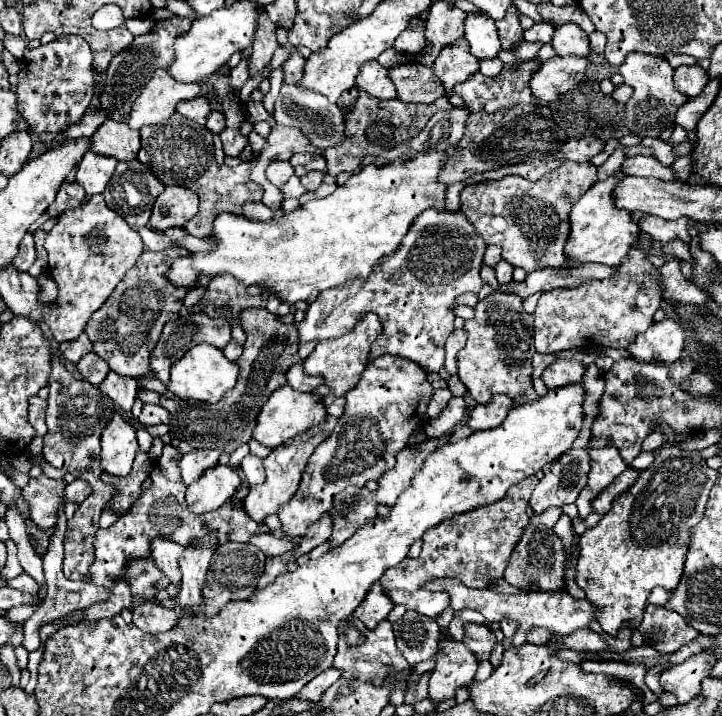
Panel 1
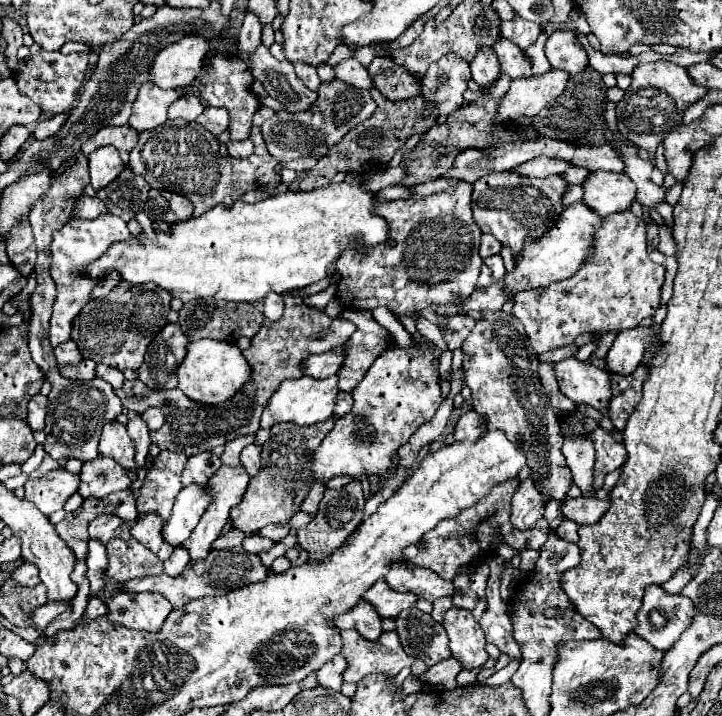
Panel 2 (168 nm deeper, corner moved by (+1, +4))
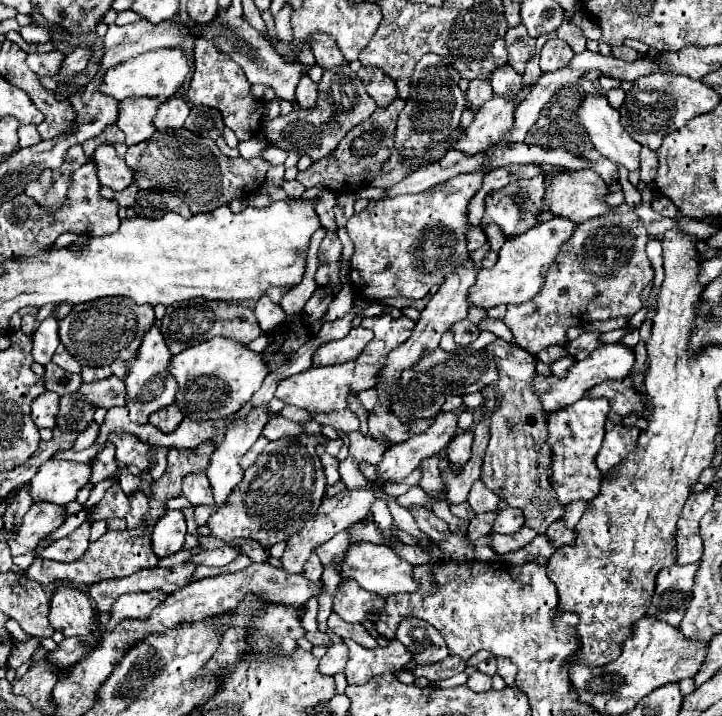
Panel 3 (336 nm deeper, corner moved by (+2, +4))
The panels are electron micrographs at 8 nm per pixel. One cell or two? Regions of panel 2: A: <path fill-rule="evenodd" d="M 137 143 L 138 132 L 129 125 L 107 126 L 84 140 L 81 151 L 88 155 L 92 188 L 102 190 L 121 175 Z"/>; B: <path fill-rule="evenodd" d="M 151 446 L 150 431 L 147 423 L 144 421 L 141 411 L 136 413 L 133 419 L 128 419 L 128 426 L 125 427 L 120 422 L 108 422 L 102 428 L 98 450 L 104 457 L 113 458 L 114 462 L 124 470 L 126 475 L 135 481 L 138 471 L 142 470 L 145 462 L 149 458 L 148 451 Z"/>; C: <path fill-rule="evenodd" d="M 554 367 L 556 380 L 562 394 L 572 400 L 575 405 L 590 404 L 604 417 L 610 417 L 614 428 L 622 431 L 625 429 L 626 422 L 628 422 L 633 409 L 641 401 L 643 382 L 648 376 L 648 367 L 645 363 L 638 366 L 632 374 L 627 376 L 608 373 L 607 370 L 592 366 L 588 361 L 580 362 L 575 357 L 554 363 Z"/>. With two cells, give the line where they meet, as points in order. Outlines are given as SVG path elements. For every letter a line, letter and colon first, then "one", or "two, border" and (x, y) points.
A: two, border (87, 154), (97, 147), (110, 144), (126, 163)
B: two, border (127, 426), (127, 432), (135, 448), (134, 461), (137, 471)
C: two, border (609, 373), (610, 396), (607, 406), (610, 416)

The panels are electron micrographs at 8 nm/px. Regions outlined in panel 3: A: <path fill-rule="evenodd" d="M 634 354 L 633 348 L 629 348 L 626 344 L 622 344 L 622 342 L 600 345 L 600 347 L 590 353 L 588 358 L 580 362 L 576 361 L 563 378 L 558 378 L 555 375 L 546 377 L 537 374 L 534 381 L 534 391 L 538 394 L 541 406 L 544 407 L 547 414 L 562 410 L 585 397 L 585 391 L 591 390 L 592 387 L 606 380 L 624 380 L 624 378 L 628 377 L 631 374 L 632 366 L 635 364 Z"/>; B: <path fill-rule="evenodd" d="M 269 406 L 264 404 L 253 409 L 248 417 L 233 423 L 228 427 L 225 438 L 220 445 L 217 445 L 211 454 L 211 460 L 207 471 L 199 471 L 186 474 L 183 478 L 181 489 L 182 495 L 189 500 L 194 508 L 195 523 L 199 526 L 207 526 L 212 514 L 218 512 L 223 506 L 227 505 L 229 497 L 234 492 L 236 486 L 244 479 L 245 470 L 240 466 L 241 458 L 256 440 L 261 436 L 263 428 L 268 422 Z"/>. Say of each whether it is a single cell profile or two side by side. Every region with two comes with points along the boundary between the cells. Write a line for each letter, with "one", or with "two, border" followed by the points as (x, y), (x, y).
A: one
B: two, border (206, 472), (212, 501), (209, 505), (199, 504), (195, 506)

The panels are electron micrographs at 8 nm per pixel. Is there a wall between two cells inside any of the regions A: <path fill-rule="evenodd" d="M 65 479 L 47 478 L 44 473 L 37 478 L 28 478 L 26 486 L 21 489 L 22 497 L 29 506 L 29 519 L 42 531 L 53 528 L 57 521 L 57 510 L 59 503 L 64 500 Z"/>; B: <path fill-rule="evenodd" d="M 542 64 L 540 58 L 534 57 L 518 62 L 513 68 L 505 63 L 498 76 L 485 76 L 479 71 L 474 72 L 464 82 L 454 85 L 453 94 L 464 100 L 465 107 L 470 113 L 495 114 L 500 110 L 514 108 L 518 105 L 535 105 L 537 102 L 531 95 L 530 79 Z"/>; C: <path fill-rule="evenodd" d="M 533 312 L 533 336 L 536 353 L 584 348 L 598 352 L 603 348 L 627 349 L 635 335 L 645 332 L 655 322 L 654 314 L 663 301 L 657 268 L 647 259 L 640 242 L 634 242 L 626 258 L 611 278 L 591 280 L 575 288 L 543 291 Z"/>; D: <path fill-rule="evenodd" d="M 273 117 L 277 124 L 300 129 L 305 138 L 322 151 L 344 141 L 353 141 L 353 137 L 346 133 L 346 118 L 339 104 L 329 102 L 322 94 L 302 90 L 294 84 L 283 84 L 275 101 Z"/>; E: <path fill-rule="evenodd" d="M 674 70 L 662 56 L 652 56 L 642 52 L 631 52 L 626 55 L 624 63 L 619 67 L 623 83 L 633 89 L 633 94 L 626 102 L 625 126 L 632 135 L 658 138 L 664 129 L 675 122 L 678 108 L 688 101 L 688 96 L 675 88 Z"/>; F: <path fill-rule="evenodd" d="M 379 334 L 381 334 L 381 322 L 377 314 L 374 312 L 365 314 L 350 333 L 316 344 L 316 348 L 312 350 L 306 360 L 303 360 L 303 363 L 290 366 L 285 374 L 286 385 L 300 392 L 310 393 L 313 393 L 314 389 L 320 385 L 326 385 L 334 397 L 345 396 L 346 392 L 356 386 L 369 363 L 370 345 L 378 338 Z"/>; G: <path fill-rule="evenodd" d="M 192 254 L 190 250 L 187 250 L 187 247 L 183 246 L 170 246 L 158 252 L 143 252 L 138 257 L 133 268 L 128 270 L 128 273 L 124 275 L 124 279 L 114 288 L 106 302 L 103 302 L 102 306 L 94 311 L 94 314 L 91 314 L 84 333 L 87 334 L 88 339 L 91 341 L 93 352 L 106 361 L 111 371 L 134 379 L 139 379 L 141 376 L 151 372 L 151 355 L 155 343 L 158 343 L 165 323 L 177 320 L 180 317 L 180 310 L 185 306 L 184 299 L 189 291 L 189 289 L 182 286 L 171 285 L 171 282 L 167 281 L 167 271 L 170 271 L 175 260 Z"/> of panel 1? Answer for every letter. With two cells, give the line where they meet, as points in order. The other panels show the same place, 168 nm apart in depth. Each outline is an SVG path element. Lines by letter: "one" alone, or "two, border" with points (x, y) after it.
A: one
B: one
C: one
D: one
E: one
F: two, border (302, 363), (303, 369), (310, 375), (319, 375), (322, 378), (323, 384)
G: one

